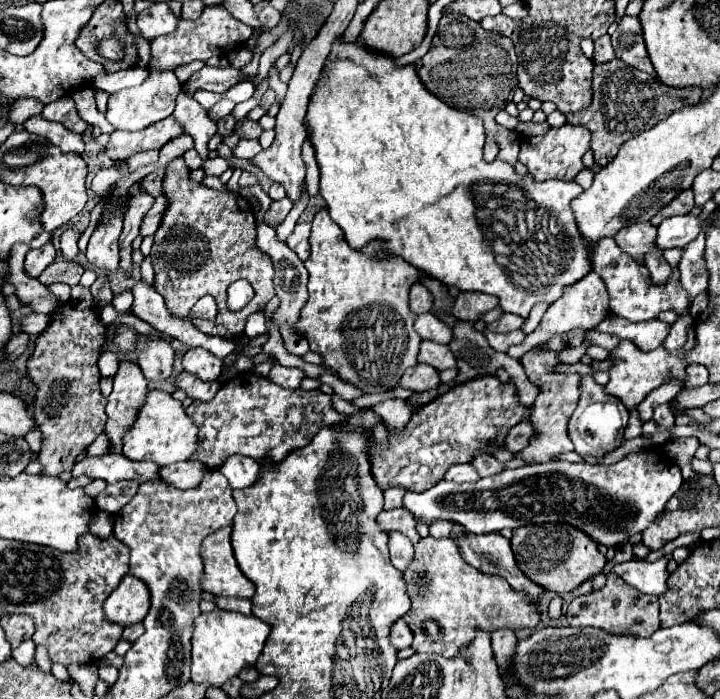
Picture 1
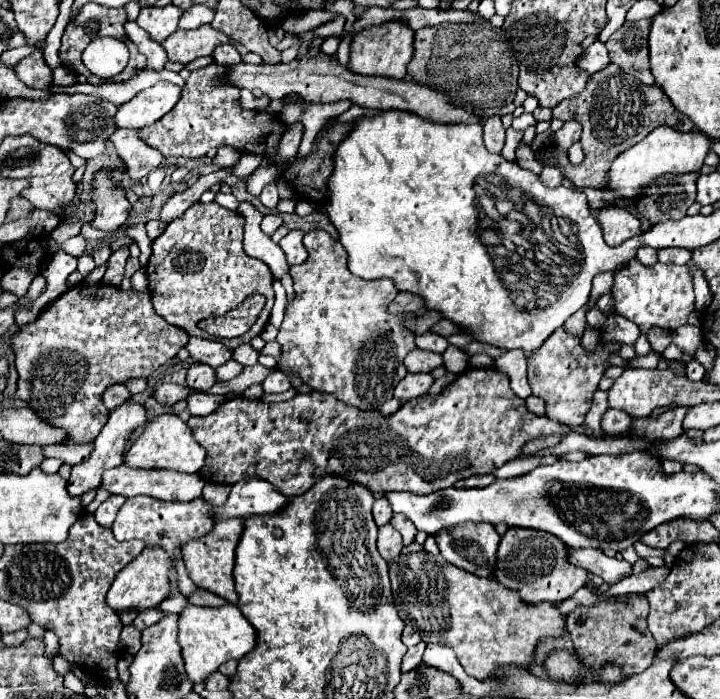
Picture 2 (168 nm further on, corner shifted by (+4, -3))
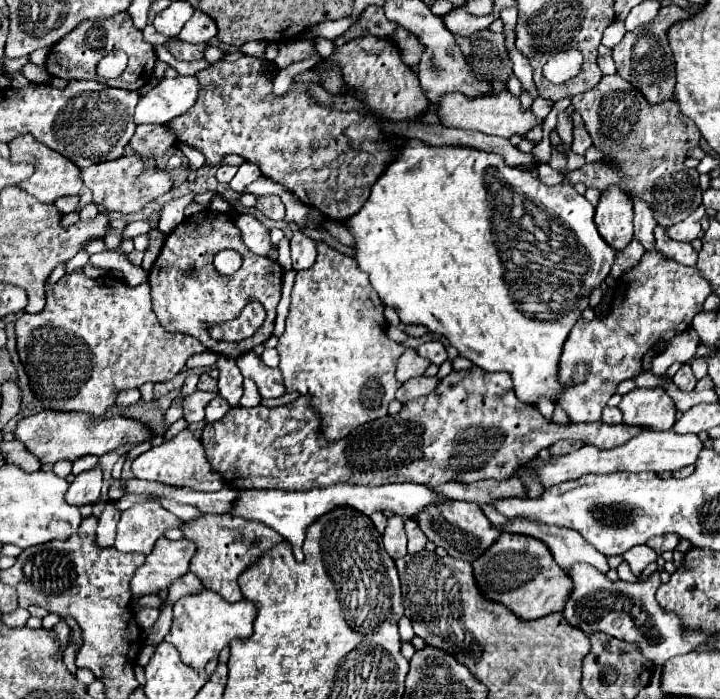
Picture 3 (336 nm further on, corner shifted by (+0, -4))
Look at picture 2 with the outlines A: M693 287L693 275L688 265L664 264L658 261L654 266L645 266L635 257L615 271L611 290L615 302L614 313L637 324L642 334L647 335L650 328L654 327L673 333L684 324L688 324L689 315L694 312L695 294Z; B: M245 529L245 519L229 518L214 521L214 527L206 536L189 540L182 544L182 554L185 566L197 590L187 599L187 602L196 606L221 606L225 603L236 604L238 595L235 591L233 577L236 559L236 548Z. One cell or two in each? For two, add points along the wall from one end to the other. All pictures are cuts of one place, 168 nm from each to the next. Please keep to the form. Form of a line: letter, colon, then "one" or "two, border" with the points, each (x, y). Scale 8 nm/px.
A: one
B: two, border (198, 587), (219, 595), (226, 602)

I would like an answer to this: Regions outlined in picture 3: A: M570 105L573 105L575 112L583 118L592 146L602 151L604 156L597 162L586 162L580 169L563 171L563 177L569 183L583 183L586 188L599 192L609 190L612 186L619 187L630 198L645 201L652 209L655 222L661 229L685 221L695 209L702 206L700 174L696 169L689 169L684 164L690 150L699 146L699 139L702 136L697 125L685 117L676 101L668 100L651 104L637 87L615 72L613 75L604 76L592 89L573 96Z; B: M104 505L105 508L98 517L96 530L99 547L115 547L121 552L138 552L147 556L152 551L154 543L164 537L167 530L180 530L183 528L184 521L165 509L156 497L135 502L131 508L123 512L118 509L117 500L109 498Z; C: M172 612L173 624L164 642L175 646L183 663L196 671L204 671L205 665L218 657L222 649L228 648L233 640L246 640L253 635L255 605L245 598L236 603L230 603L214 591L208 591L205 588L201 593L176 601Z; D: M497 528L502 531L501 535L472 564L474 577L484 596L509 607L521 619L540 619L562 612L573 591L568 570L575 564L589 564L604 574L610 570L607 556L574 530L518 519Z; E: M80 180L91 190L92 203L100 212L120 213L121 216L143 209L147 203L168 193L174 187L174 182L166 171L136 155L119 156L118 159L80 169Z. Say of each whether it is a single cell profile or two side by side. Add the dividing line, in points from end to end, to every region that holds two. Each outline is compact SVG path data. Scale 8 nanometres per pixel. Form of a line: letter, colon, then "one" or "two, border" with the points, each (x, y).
A: one
B: two, border (121, 512), (116, 522), (114, 546)
C: one
D: two, border (502, 531), (529, 534), (539, 538), (548, 546), (554, 560), (567, 572)
E: one

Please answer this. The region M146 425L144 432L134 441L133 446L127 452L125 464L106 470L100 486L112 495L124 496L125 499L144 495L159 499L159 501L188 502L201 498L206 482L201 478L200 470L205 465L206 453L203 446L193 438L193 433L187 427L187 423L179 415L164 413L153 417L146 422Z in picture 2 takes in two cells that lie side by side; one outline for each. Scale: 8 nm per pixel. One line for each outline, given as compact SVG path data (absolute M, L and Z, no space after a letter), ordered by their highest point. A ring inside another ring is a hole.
M174 413L161 414L146 422L144 432L127 452L125 465L135 469L165 469L174 472L197 474L203 469L206 453L203 446L193 438L187 423Z
M122 464L122 466L106 470L100 486L112 495L124 496L125 499L144 495L159 499L159 501L188 502L202 497L205 483L200 473L187 474L165 469L135 469Z

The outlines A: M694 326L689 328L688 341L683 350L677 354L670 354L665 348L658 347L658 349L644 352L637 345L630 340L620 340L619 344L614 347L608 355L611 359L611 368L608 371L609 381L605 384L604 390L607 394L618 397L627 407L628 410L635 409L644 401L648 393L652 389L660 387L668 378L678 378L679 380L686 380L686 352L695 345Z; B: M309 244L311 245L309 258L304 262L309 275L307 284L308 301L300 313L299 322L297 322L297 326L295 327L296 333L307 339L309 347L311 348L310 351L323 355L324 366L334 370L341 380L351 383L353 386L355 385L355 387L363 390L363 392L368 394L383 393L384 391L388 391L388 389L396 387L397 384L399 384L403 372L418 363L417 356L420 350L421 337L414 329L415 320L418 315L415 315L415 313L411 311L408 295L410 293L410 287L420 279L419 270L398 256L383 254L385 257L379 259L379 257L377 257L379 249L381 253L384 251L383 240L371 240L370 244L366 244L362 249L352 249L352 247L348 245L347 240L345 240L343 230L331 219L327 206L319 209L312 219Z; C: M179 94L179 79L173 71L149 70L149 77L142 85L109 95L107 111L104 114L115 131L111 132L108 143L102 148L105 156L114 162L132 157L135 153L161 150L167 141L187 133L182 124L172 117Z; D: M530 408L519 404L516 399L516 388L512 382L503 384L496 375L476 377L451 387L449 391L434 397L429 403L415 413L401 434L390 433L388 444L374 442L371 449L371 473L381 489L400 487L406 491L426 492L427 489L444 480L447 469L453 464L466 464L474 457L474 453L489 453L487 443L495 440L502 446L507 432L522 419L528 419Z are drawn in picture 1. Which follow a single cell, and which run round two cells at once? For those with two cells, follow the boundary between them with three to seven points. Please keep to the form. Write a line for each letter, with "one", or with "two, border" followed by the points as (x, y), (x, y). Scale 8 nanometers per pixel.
A: one
B: one
C: two, border (171, 116), (157, 120), (140, 130), (115, 130)
D: one

